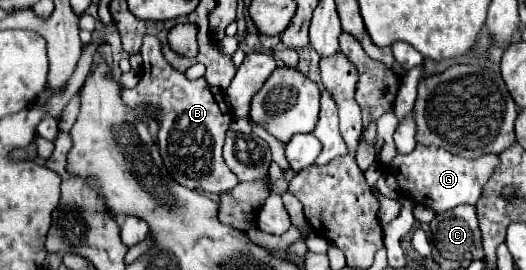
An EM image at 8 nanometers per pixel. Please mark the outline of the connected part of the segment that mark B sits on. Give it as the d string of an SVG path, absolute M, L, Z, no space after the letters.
M145 35L141 45L141 79L137 87L123 89L123 101L129 107L143 107L143 105L159 105L161 107L161 127L159 127L159 147L161 157L165 161L167 171L173 179L187 189L223 195L231 191L239 179L229 171L227 163L223 161L223 137L231 123L231 111L223 101L223 91L211 87L201 77L199 81L189 81L183 73L173 69L169 61L163 57L161 43L153 39L153 35Z

